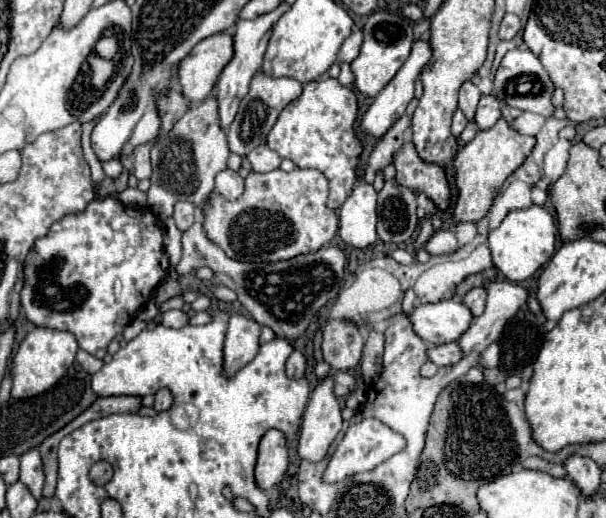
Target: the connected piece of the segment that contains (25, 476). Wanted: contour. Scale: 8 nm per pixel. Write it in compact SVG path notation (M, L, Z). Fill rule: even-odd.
M30 448L20 458L20 480L30 486L32 494L36 498L42 498L42 486L44 486L44 470L42 470L42 458L38 448Z

